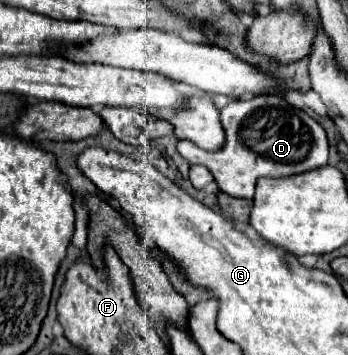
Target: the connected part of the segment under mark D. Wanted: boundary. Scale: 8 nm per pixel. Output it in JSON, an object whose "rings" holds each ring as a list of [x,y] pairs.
{"rings":[[[264,95],[264,97],[252,97],[248,101],[244,99],[232,99],[222,111],[220,111],[220,121],[226,133],[226,143],[218,151],[204,151],[196,147],[190,141],[178,141],[176,151],[190,163],[190,165],[204,165],[210,169],[214,175],[220,191],[232,195],[232,197],[242,197],[242,199],[252,199],[254,197],[254,183],[258,177],[288,177],[288,175],[298,175],[306,173],[318,167],[324,167],[328,161],[328,139],[324,129],[302,109],[296,109],[288,105],[286,101],[274,97],[274,95]]]}

